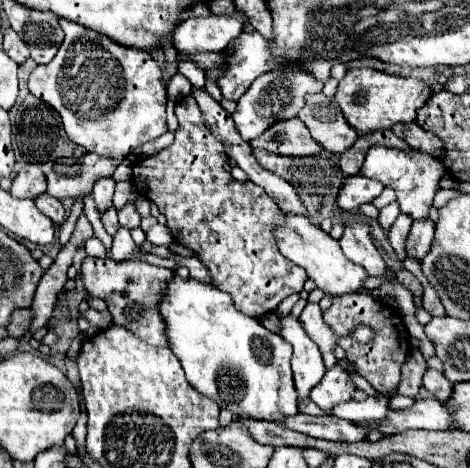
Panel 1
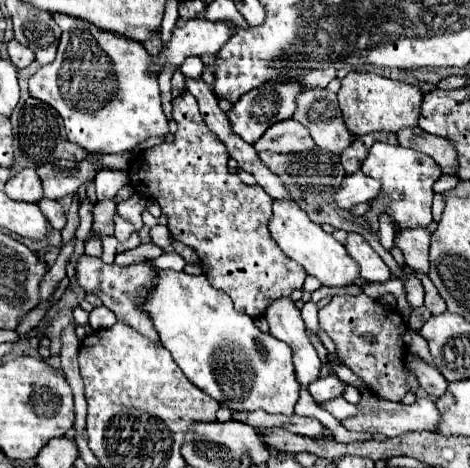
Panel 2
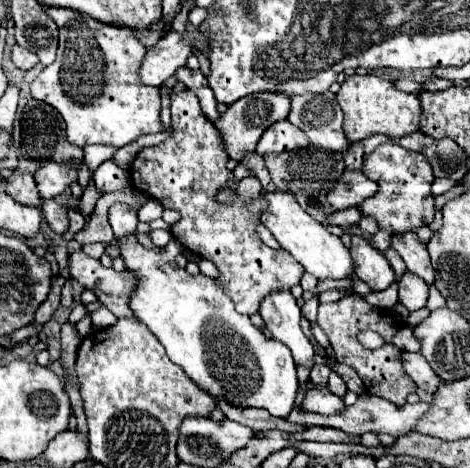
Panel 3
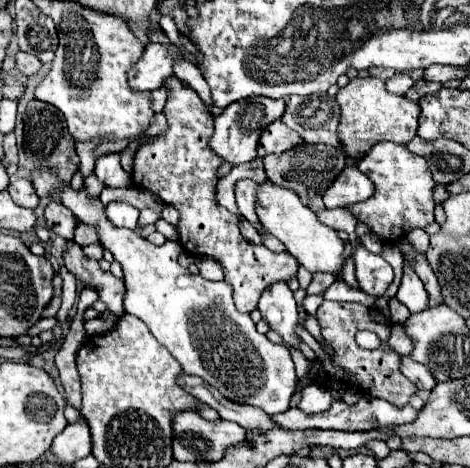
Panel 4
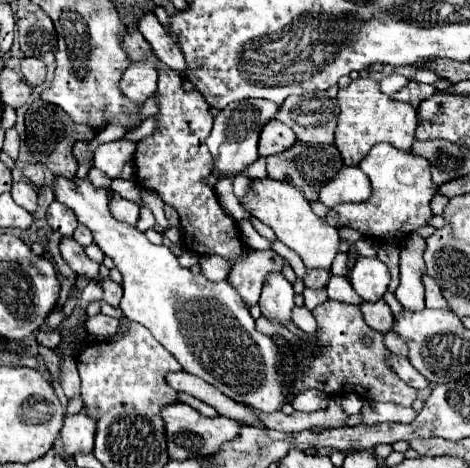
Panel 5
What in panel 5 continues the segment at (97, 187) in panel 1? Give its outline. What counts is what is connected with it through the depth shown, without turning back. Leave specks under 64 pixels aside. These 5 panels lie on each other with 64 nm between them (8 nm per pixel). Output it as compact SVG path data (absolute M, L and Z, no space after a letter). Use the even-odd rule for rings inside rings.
M116 140L116 142L108 142L96 148L94 152L94 166L106 174L110 180L120 178L122 166L132 160L136 150L134 142L126 142L126 140Z

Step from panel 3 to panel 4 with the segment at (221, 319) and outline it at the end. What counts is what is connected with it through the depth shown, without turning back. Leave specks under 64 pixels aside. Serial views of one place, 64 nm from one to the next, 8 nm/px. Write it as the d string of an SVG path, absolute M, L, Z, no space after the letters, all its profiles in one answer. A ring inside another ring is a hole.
M64 186L60 198L78 220L98 228L102 246L122 264L126 312L140 318L150 328L154 338L180 362L186 374L202 378L224 398L262 408L270 416L290 408L290 398L298 384L290 350L284 344L270 342L256 330L248 314L236 310L232 288L226 282L210 282L182 268L178 264L178 256L184 250L180 242L170 240L164 246L154 246L136 230L114 228L100 200L90 200L84 188L76 192Z

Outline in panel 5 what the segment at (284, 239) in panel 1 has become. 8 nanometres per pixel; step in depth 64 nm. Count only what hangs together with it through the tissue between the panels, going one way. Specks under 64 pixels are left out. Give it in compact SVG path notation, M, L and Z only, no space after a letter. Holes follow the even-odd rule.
M272 178L264 180L252 180L252 190L244 198L250 212L264 224L268 224L276 238L284 242L288 248L292 248L304 262L306 268L324 268L330 270L338 248L340 248L340 236L338 230L328 226L324 220L320 220L312 208L310 202L302 196L300 190L296 190L288 182L278 182Z

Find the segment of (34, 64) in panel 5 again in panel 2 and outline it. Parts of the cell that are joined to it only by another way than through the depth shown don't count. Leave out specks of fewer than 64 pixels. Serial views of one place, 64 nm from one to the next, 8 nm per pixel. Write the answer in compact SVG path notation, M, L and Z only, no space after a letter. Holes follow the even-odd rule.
M12 38L6 46L8 46L8 56L10 56L10 60L12 60L14 66L26 68L34 60L34 52L30 48L22 46L16 38Z

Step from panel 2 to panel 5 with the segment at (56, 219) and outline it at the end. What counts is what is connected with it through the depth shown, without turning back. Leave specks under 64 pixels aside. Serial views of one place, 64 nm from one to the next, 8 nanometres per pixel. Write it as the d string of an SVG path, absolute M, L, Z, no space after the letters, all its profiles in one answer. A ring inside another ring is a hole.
M56 200L48 206L46 220L48 220L50 228L56 230L56 232L60 232L62 236L72 236L74 230L76 230L76 226L78 226L78 220L76 220L74 212L70 208L66 208L64 204L56 202Z

